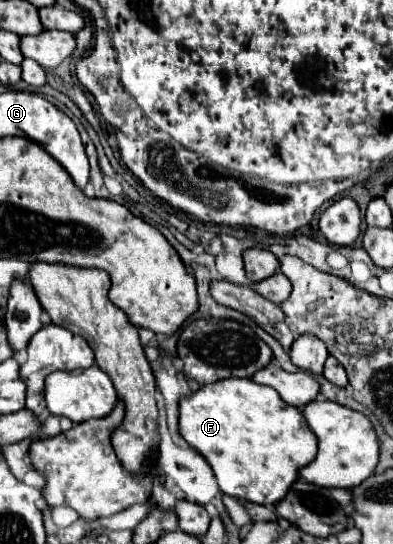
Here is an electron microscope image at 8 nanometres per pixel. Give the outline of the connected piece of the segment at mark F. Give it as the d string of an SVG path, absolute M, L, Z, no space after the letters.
M241 377L215 381L215 385L203 385L189 397L181 397L179 431L183 439L209 461L223 493L259 505L275 505L277 501L281 501L295 481L297 471L303 465L311 463L317 453L317 439L309 431L309 427L305 427L301 411L287 405L273 387L257 385L255 381Z

